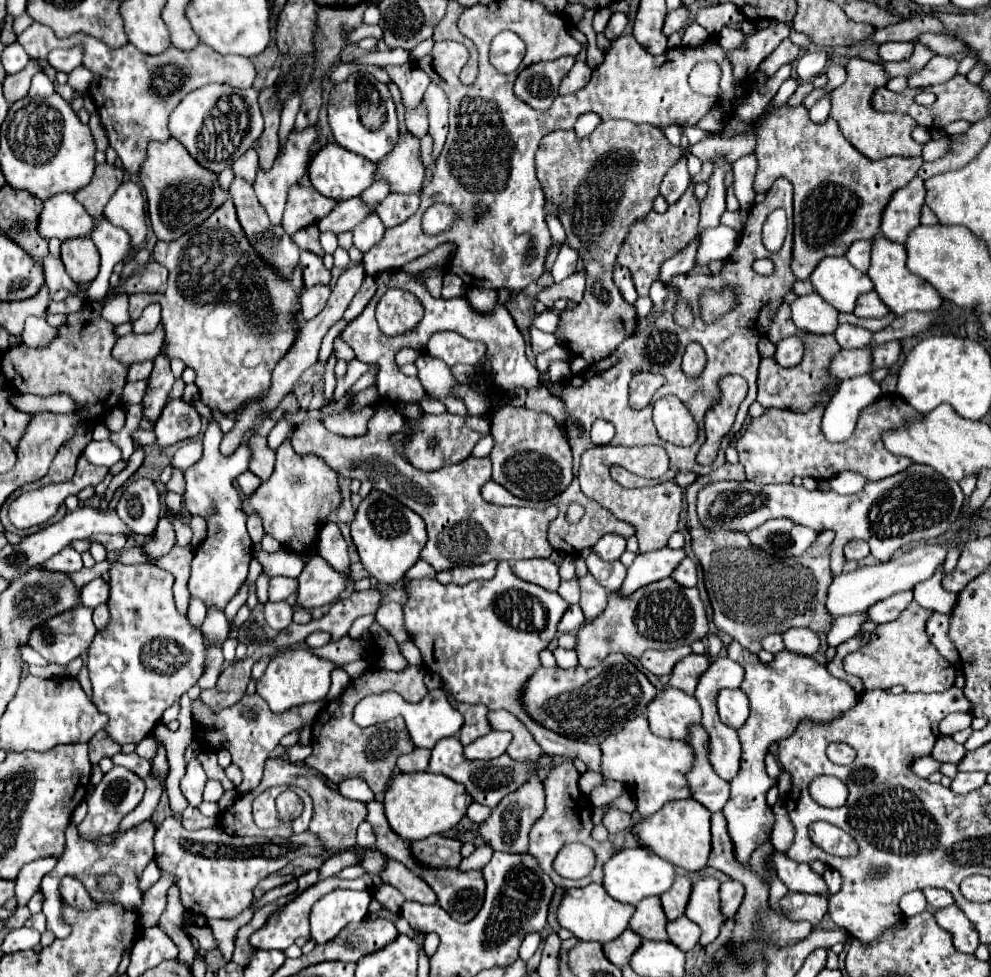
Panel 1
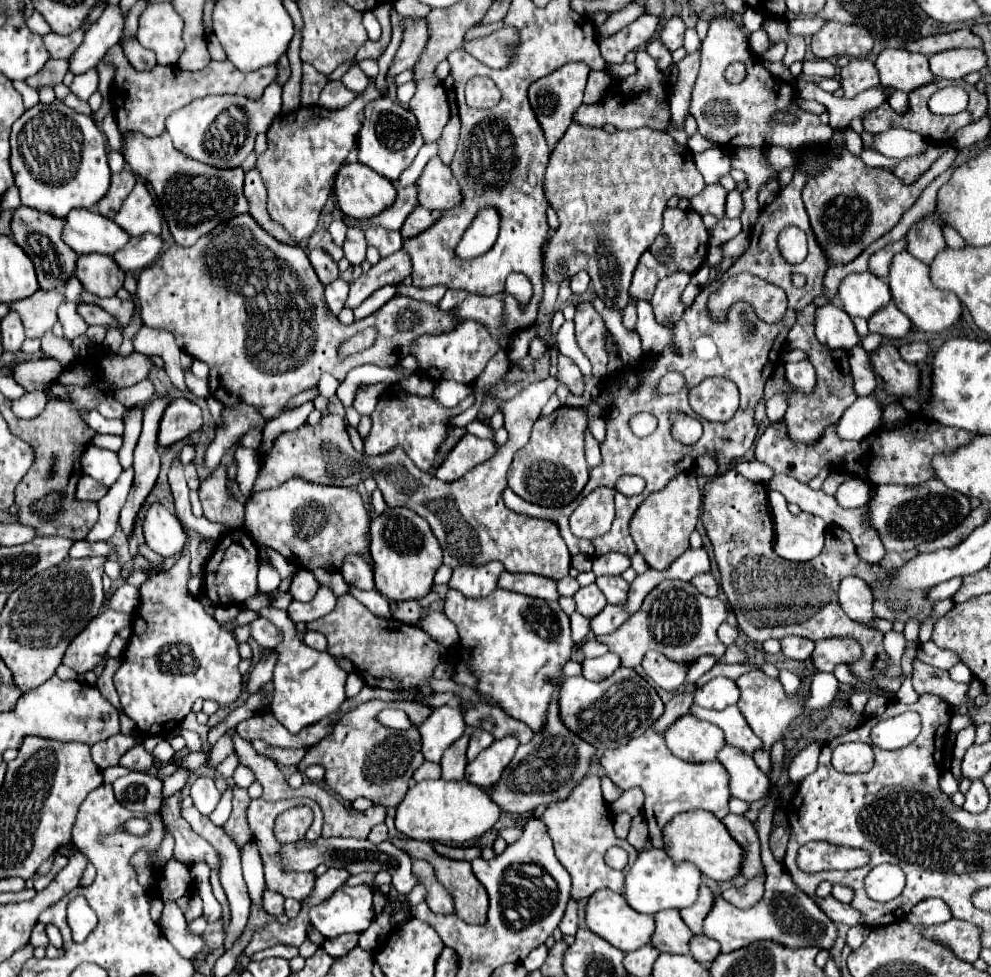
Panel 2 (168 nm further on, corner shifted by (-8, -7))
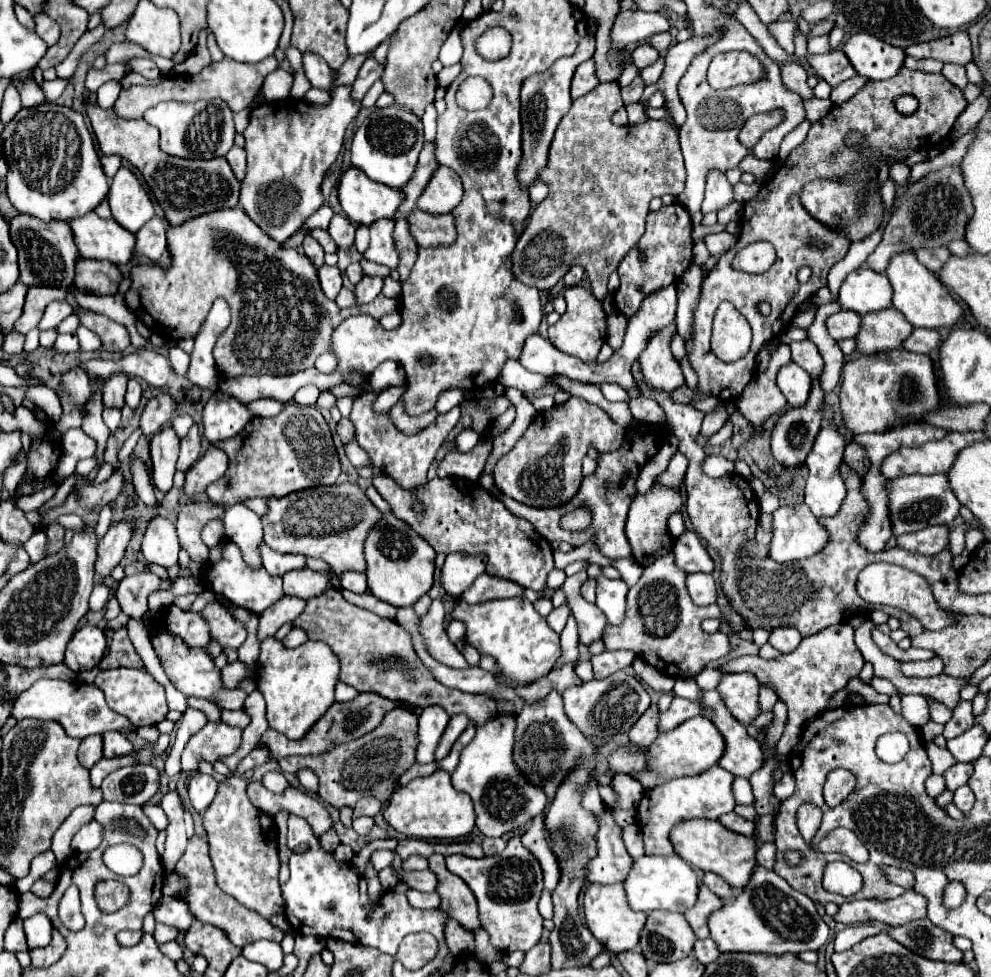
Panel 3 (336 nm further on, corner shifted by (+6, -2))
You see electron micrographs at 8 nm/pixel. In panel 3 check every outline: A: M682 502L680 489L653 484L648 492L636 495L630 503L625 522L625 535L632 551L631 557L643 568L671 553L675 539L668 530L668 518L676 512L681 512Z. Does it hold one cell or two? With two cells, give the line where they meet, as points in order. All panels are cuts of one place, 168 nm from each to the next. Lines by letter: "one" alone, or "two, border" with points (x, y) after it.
A: one

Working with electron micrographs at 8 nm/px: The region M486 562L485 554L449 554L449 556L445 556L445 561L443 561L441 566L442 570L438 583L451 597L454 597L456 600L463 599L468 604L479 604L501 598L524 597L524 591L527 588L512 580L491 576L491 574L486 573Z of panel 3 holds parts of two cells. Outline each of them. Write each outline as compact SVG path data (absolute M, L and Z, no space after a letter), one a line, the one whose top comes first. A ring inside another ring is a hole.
M453 553L445 556L441 566L440 581L445 592L456 600L468 590L474 580L485 571L485 554L471 555Z
M484 571L462 594L461 599L468 604L479 604L494 599L524 597L525 590L527 588L517 582L491 576Z

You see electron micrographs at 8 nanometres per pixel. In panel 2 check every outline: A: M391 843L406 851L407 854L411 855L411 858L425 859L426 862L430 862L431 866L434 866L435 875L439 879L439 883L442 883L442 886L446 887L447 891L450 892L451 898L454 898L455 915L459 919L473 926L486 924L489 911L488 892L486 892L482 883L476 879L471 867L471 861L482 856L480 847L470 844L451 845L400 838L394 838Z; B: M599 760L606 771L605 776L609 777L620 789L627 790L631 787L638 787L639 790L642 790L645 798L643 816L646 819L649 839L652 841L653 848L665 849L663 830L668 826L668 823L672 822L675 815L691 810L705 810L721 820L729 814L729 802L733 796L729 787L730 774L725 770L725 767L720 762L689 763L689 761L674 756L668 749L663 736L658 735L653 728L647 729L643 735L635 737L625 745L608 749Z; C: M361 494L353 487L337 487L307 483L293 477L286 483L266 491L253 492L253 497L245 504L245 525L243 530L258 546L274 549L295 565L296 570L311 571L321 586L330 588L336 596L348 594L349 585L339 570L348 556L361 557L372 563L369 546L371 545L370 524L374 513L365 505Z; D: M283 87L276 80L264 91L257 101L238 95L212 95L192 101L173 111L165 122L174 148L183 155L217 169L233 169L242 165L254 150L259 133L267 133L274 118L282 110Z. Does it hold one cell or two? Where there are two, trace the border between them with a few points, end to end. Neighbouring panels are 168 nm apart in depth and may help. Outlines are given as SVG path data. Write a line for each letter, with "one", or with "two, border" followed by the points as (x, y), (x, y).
A: two, border (433, 842), (432, 846), (439, 854), (448, 858), (470, 862)
B: one
C: two, border (310, 570), (316, 566), (321, 566), (327, 570), (338, 571)
D: one

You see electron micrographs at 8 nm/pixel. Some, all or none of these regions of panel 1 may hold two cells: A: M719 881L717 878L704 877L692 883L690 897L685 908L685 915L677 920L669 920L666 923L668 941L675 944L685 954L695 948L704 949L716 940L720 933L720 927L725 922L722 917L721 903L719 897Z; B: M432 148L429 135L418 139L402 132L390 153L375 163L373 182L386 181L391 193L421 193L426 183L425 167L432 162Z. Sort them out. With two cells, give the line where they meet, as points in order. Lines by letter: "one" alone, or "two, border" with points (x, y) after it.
A: two, border (685, 914), (699, 927), (700, 932), (696, 942), (698, 947)
B: two, border (419, 139), (419, 156), (424, 167)

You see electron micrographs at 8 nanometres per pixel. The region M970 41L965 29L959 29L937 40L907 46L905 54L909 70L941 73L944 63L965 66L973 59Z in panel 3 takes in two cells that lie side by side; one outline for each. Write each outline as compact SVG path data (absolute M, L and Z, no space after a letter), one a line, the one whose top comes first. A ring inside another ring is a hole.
M965 29L954 30L943 38L907 46L905 54L908 58L932 58L941 63L965 66L973 59L970 41Z
M909 57L907 60L909 70L927 72L927 73L941 73L944 63L937 61L936 59L917 59Z

